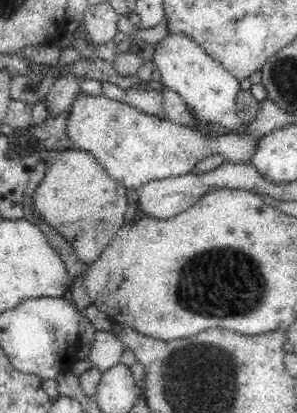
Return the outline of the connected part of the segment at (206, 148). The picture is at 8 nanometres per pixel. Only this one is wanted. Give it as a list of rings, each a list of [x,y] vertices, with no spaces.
[[[77,93],[68,109],[66,132],[70,147],[66,149],[88,151],[121,186],[138,190],[145,183],[179,177],[209,155],[221,155],[225,162],[247,165],[257,149],[253,134],[231,131],[214,138],[201,134],[198,128],[189,128],[161,120],[157,116],[137,111],[124,100],[115,101],[104,94],[89,96]]]

